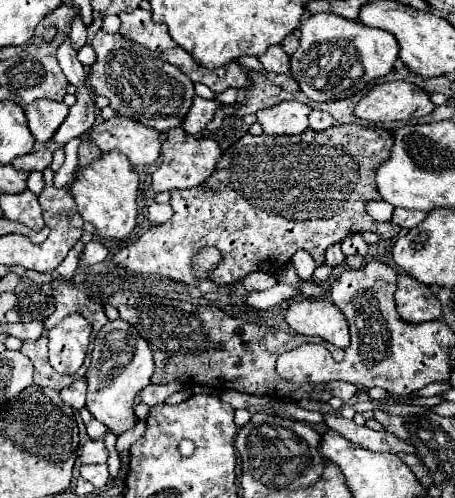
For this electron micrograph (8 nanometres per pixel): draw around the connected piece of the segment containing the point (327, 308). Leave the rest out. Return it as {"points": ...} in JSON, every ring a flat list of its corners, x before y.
{"points":[[327,299,293,301,285,319,295,333,317,335,341,349,345,349,351,341,345,315]]}

